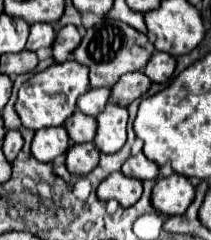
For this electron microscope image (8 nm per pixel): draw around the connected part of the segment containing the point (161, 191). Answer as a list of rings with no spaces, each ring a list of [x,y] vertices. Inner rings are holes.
[[[182,174],[160,178],[152,190],[152,206],[168,216],[184,214],[194,200],[194,186]]]

